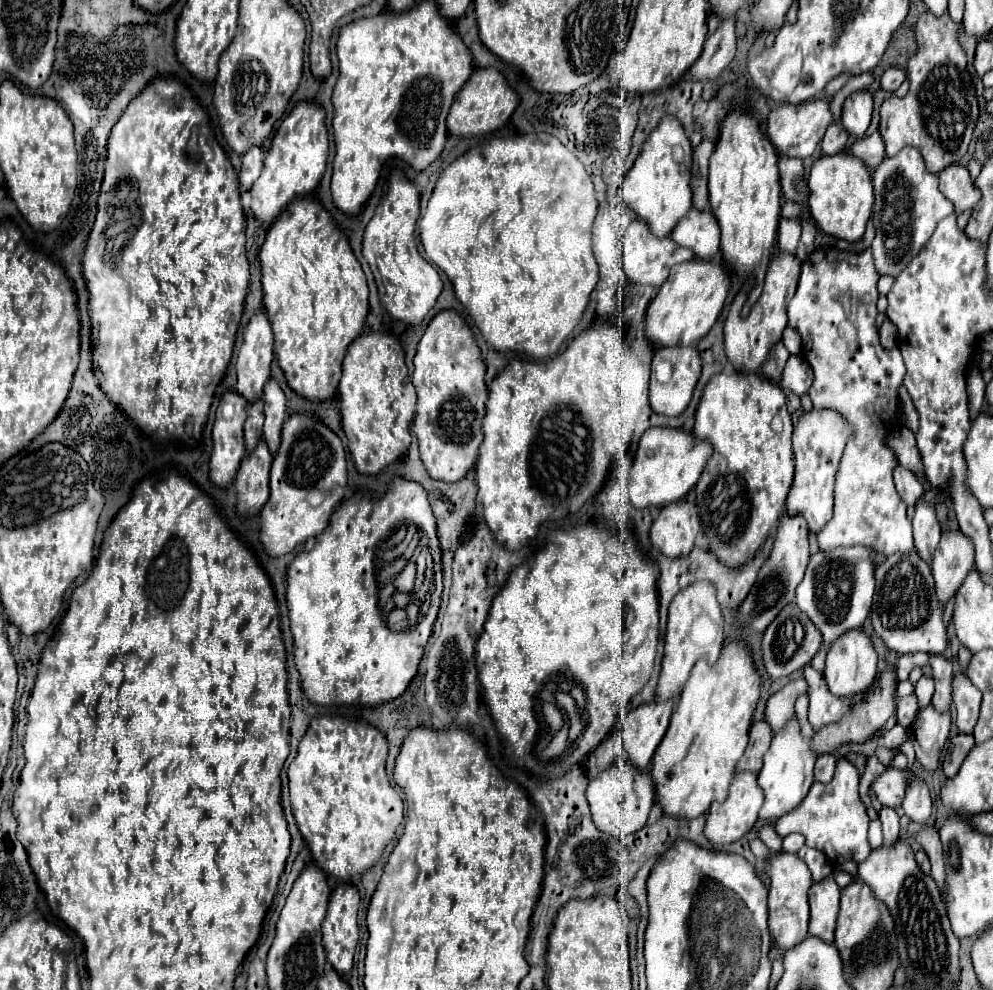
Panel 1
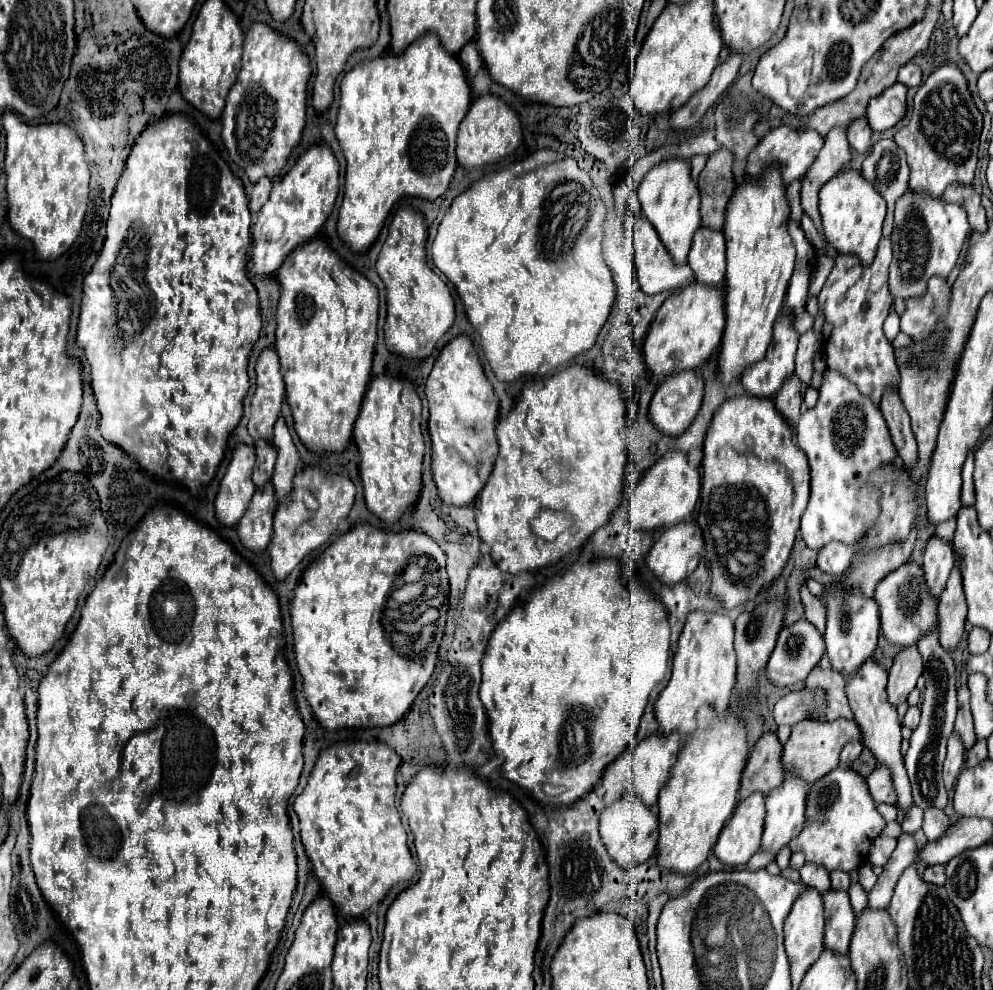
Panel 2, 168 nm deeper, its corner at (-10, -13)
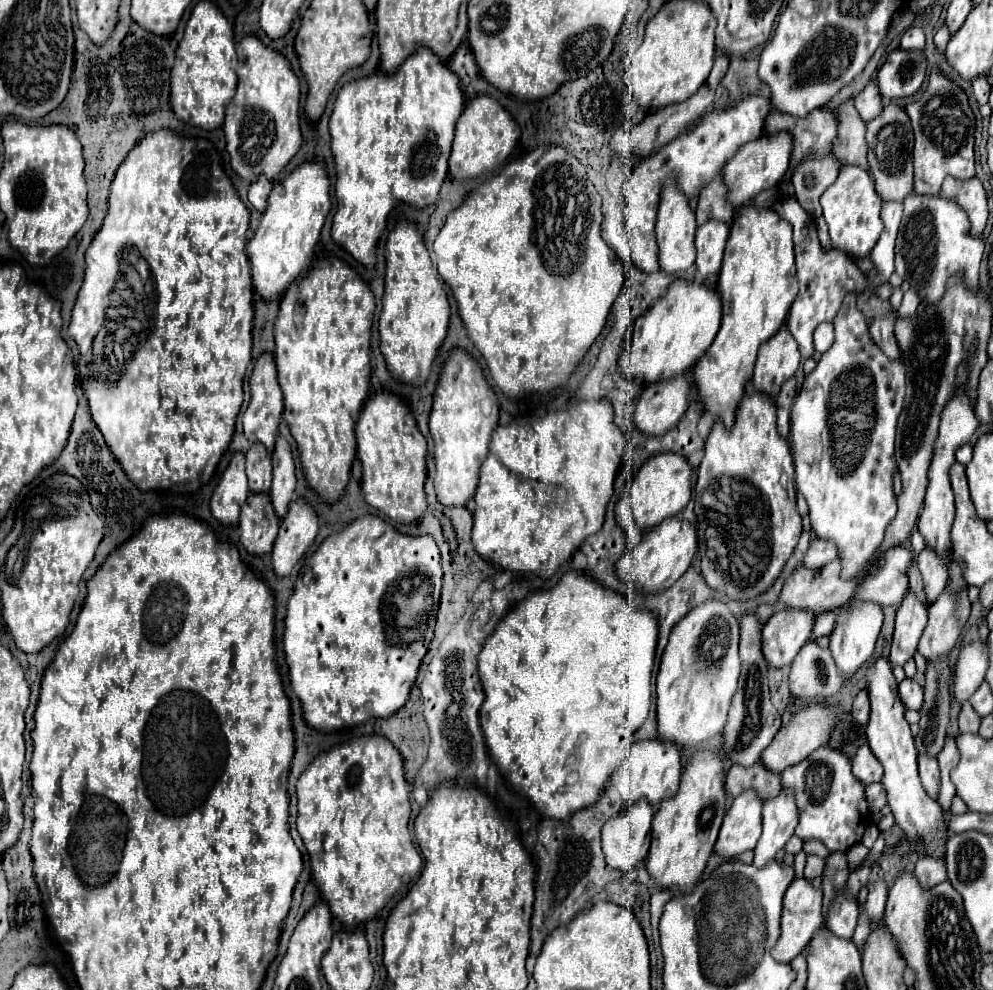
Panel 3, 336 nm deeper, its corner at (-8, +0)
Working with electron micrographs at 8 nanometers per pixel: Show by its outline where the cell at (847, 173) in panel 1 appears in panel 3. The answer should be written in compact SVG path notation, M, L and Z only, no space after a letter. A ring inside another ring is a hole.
M844 166L840 168L840 174L834 184L828 186L828 190L820 198L822 216L828 224L828 232L832 238L834 248L852 254L856 258L864 258L870 254L872 246L876 246L880 234L882 234L882 198L874 190L874 182L870 180L870 174L860 166Z

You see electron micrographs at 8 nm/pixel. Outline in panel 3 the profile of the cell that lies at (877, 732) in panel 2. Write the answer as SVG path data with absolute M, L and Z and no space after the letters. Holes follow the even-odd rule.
M878 658L866 670L866 690L870 700L870 720L866 726L868 746L874 756L884 766L882 786L888 794L888 806L896 818L896 824L906 832L906 838L926 838L928 846L920 850L920 854L934 854L944 856L946 844L946 822L944 812L938 802L926 796L920 778L918 778L918 764L916 764L916 748L914 738L910 732L910 724L904 718L904 706L898 696L898 682L894 680L892 668L886 658Z

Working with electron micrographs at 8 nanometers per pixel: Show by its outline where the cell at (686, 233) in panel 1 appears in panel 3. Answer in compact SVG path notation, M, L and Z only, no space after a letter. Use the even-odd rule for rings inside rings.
M710 220L696 230L696 268L700 278L708 278L720 272L726 240L728 224Z

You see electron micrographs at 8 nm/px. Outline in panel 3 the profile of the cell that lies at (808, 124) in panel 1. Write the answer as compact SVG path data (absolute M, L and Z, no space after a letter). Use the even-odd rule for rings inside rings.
M776 132L776 134L762 134L760 138L742 144L738 148L738 154L730 158L730 162L724 164L724 184L728 186L730 194L728 200L736 206L742 208L746 202L750 202L756 194L762 190L774 188L782 176L786 176L790 168L790 158L792 158L792 136L788 132Z

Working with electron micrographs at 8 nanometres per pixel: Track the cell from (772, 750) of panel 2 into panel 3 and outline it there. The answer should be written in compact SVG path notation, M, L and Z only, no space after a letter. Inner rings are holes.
M756 762L750 768L734 764L726 776L726 792L738 796L748 788L756 790L760 798L770 798L782 790L780 774L766 770L762 762Z

